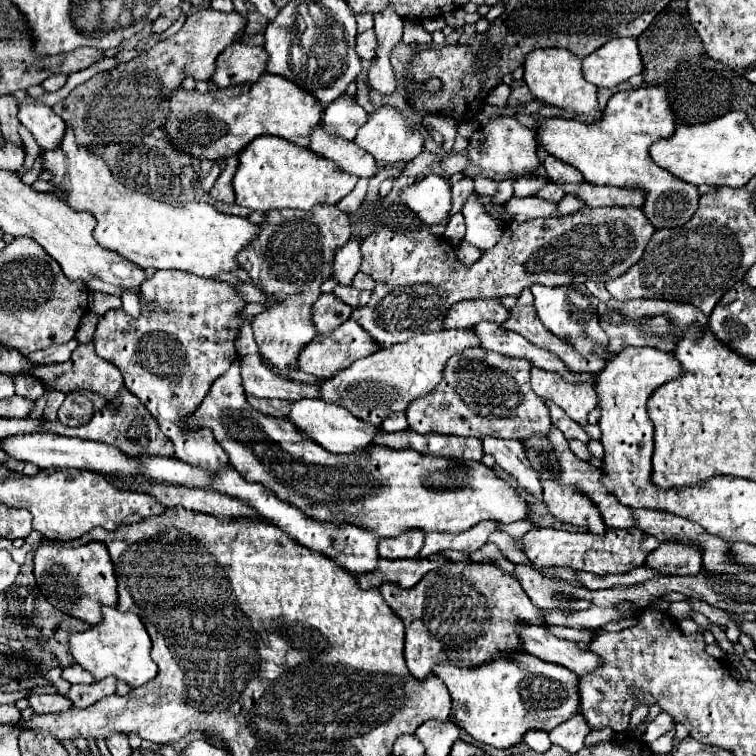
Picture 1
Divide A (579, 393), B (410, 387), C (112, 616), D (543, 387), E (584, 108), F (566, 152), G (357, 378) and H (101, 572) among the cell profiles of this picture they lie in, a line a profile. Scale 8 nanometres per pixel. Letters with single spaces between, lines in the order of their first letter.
A D
B G
C
E
F
H

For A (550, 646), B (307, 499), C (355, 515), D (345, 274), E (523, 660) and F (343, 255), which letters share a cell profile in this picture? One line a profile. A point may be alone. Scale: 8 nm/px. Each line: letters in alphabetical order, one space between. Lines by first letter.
A
B C
D F
E

